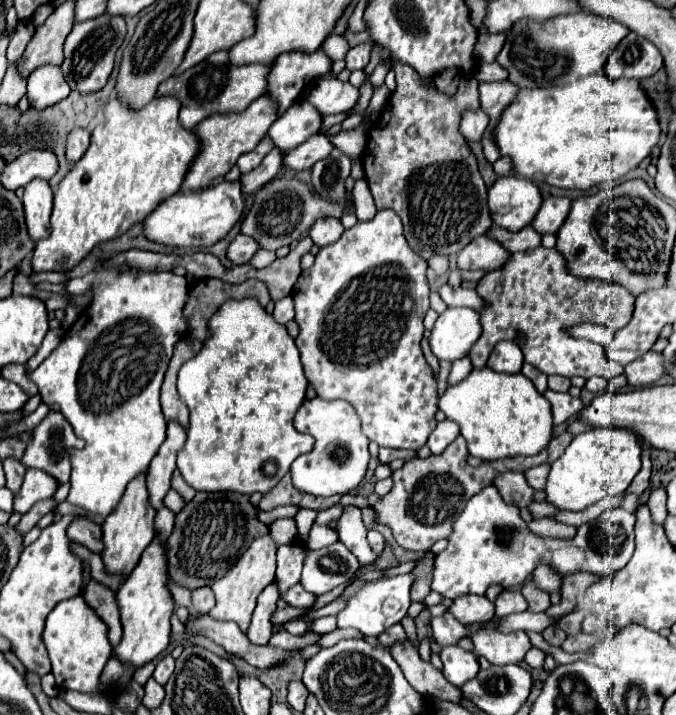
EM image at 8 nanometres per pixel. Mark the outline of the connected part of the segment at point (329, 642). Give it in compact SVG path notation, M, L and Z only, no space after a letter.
M337 628L336 630L323 635L317 642L317 644L322 648L328 648L339 642L339 639L347 639L347 638L363 638L363 635L352 628L351 629Z

